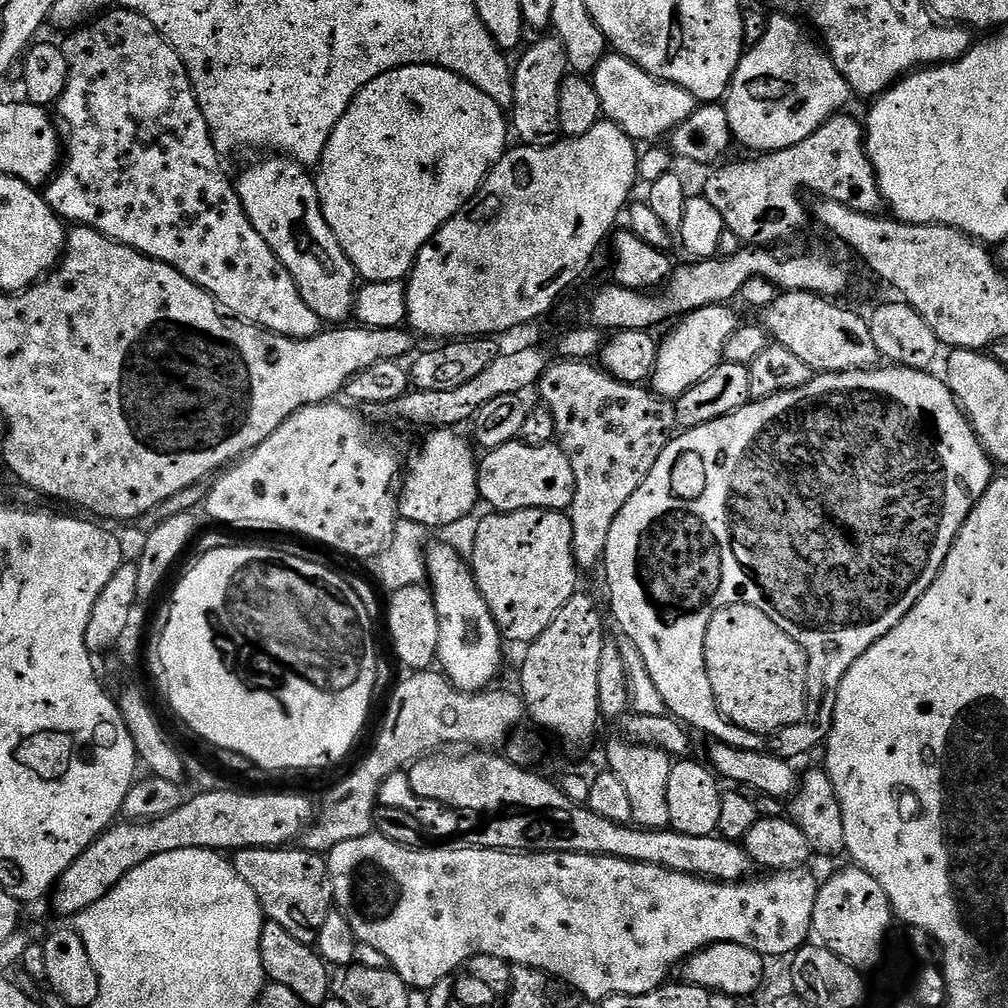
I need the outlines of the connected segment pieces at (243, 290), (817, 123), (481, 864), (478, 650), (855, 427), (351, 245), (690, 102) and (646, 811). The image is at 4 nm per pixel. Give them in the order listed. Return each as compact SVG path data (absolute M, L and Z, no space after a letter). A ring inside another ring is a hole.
M127 10L112 11L105 11L95 20L75 29L69 35L72 37L66 42L63 41L65 64L68 68L64 89L54 103L55 119L59 121L62 128L62 123L64 123L65 128L63 128L62 136L64 143L62 163L43 189L42 195L45 202L60 217L61 221L72 226L92 228L96 232L101 232L106 238L117 240L118 243L125 244L172 268L192 282L194 286L213 296L217 305L227 315L237 320L243 320L245 324L255 324L256 327L264 328L267 332L288 336L292 340L309 340L311 336L317 336L322 331L322 322L318 318L318 314L314 314L314 310L310 310L310 306L306 306L306 302L302 302L302 296L298 294L298 288L290 278L290 274L278 262L276 255L266 246L264 239L254 230L252 223L242 210L240 199L236 197L233 181L230 176L228 180L223 166L220 165L221 153L217 152L216 143L212 141L212 132L206 126L206 118L202 118L196 95L192 92L192 84L188 80L184 64L178 58L178 54L164 41L164 35L150 22L146 22L146 18L142 18L142 14L134 14Z
M772 14L767 17L768 25L766 32L762 36L762 40L757 45L749 47L744 55L740 58L740 65L736 68L734 78L730 82L726 93L726 99L723 101L722 107L728 115L728 125L732 131L732 139L737 145L741 144L744 148L749 148L752 154L767 154L777 152L778 150L786 150L790 146L798 146L798 142L802 142L806 138L810 138L810 134L814 134L814 130L821 128L831 116L839 113L841 108L849 98L852 98L852 91L848 85L848 81L842 78L841 72L833 64L833 60L828 57L827 51L819 43L812 44L812 40L803 32L801 21L799 19L786 16L783 14Z
M373 834L371 836L363 836L362 838L354 838L350 842L342 842L342 846L334 846L334 850L327 853L328 862L328 885L332 888L332 902L339 912L346 918L346 922L350 924L350 930L356 935L357 941L361 945L364 944L368 948L373 948L378 955L381 956L383 963L391 968L393 972L398 973L404 979L405 984L409 989L427 990L432 988L438 981L447 980L453 974L452 971L456 967L467 965L468 961L473 960L478 954L490 954L494 958L502 958L507 960L513 966L523 966L526 968L537 968L543 972L547 972L549 976L563 982L569 989L577 988L584 996L589 996L592 1000L603 1002L610 996L641 996L642 994L650 994L655 988L661 987L669 979L668 971L672 967L683 965L685 960L689 960L696 952L700 952L703 948L709 948L711 944L737 944L738 946L746 946L750 950L754 950L759 956L771 958L771 956L791 957L799 948L805 947L809 943L810 937L813 935L812 919L814 918L814 902L816 901L816 889L818 880L808 873L807 867L791 868L785 872L774 872L771 874L760 874L755 878L745 878L736 880L732 884L722 884L718 880L705 880L703 876L691 876L690 874L678 874L666 870L662 866L650 866L642 862L630 862L622 858L614 858L613 856L595 856L594 854L582 854L581 852L505 852L502 848L470 848L467 846L437 846L435 848L408 848L405 844L395 844L393 840L387 840L386 837Z
M436 544L427 549L428 579L434 606L438 614L439 671L462 692L482 692L496 676L500 664L502 637L482 594L476 588L471 567L448 544Z
M877 366L854 370L853 372L822 372L813 375L811 380L806 381L802 386L798 386L794 390L779 392L765 400L752 400L743 404L736 412L731 412L729 416L723 416L714 422L706 422L697 428L681 431L679 434L673 435L666 446L666 450L662 450L662 454L658 454L658 462L654 462L654 470L650 470L650 474L646 474L642 486L638 486L638 490L634 490L634 494L630 494L630 502L626 502L626 506L622 506L622 510L618 510L618 518L614 518L614 526L610 526L610 538L606 538L602 573L604 572L605 578L608 579L608 596L612 599L612 616L616 619L617 626L621 628L619 631L626 638L630 638L630 642L634 642L634 646L638 646L638 654L642 654L642 662L646 662L646 670L650 670L650 678L654 678L654 686L658 686L658 694L662 694L665 709L675 716L681 724L689 729L695 730L697 728L698 731L705 732L708 736L713 736L711 738L713 741L729 744L742 750L762 752L767 748L767 751L789 762L796 762L799 756L800 759L807 757L810 750L821 747L827 741L832 729L832 715L834 714L834 702L838 694L838 686L842 682L846 670L850 670L850 666L854 666L854 662L858 662L858 658L862 658L862 654L866 654L866 650L870 650L870 646L874 646L874 642L878 642L886 634L890 634L890 630L894 630L894 626L898 626L898 622L902 622L902 618L906 618L906 614L910 614L910 610L918 602L918 598L922 598L922 594L926 594L926 590L930 590L930 586L934 582L934 578L938 578L938 574L942 570L942 566L946 562L946 558L950 554L950 550L954 546L966 518L974 510L974 506L980 501L982 494L986 494L986 490L992 485L994 479L992 459L986 454L986 450L982 450L974 430L968 425L968 420L964 417L963 410L960 409L959 404L952 397L952 391L949 390L947 383L939 375L936 375L936 377L931 376L932 374L931 371L919 368L897 368L895 366ZM728 604L758 606L758 610L762 610L762 614L766 614L766 618L770 618L780 629L786 630L786 634L790 634L790 638L794 638L794 642L798 642L798 646L802 646L802 650L808 656L808 711L806 713L806 722L795 724L775 733L774 738L769 739L767 744L765 737L754 734L750 730L742 730L742 726L734 726L728 721L718 710L714 690L710 690L710 674L706 674L706 662L704 661L706 626L710 626L710 618L714 618L714 614L718 614L718 610L722 610Z
M411 64L405 68L395 68L378 78L374 78L359 94L352 99L346 114L334 126L330 138L326 142L326 148L320 156L320 163L314 172L320 209L334 234L334 238L340 243L340 248L348 256L348 261L356 267L357 277L364 282L390 282L391 280L403 281L412 271L416 263L416 256L430 242L430 238L439 228L447 222L458 210L479 190L488 172L496 164L499 157L506 151L504 145L504 128L506 132L506 112L499 104L494 102L478 86L466 82L458 74L454 74L445 68L439 68L436 64Z
M605 54L590 79L596 87L601 113L634 142L656 142L659 136L667 137L698 107L698 101L686 90L682 90L682 86L674 86L646 74L646 70L624 56Z
M617 738L608 744L607 771L619 778L630 798L632 824L638 828L667 828L670 825L669 807L666 806L666 785L670 782L670 770L674 763L662 748L631 744L629 740Z

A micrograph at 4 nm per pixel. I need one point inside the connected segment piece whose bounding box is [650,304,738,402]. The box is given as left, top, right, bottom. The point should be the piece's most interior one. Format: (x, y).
(696, 347)

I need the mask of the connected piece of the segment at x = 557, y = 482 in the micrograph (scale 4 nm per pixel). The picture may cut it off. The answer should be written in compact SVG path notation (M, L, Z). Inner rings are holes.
M513 442L491 449L488 456L479 461L476 473L476 485L480 487L480 500L488 503L489 509L496 512L517 512L527 508L541 508L551 512L564 512L571 508L574 502L574 470L570 467L570 458L561 450L560 445L525 444Z

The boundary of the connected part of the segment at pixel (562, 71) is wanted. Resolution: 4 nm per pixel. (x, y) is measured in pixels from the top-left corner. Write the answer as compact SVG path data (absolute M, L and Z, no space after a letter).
M544 34L528 49L519 53L520 61L514 64L512 74L512 106L510 109L510 128L516 131L521 145L530 148L546 148L557 143L561 135L558 122L558 94L569 71L568 59L564 53L562 42L555 35Z

